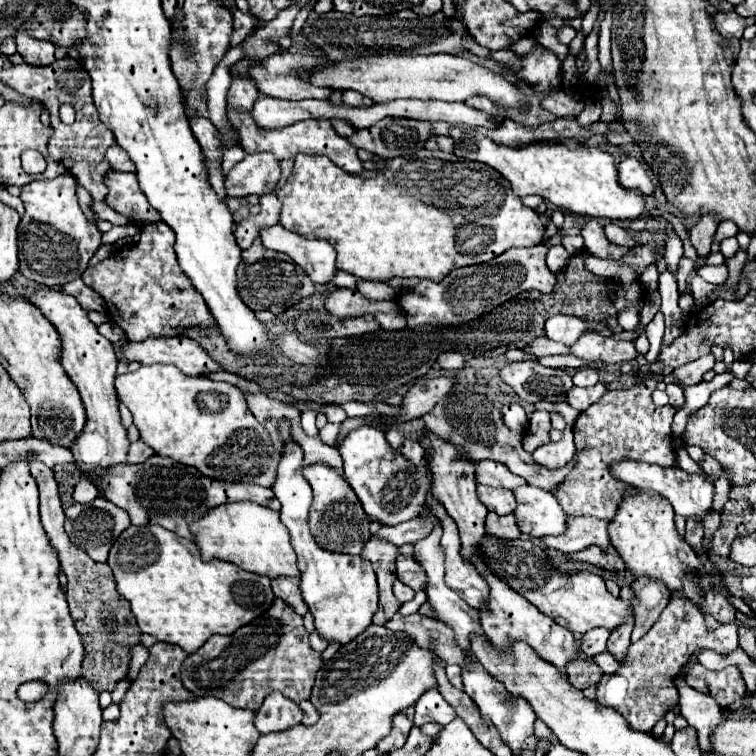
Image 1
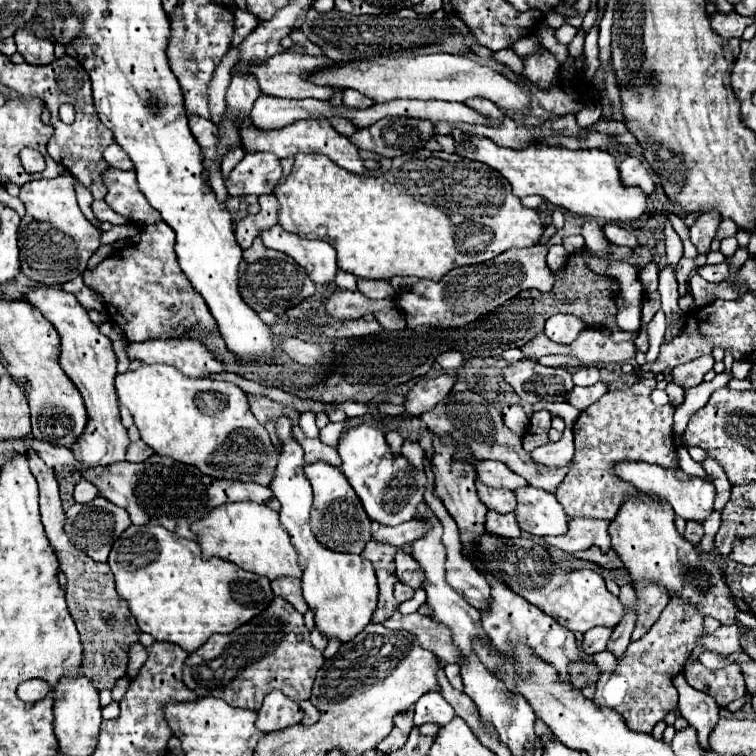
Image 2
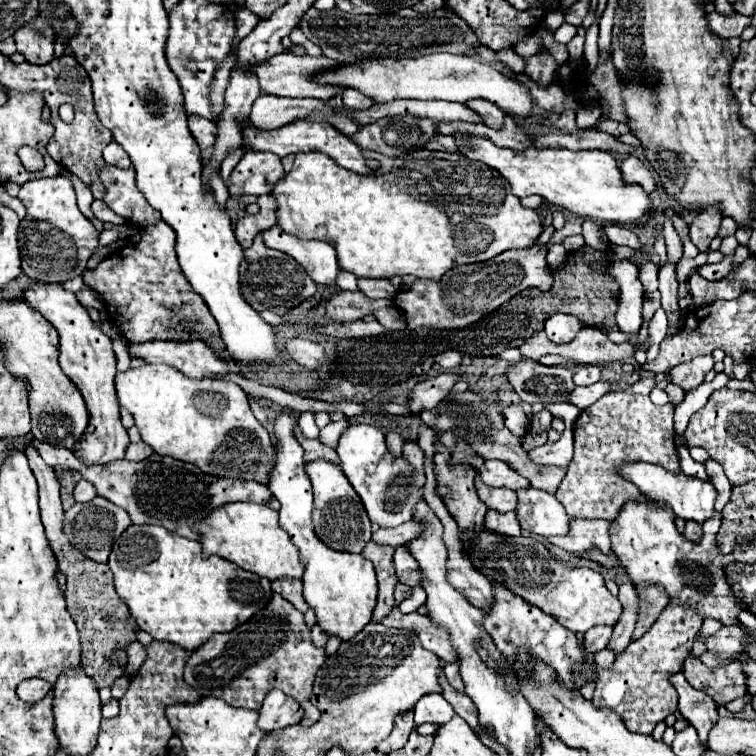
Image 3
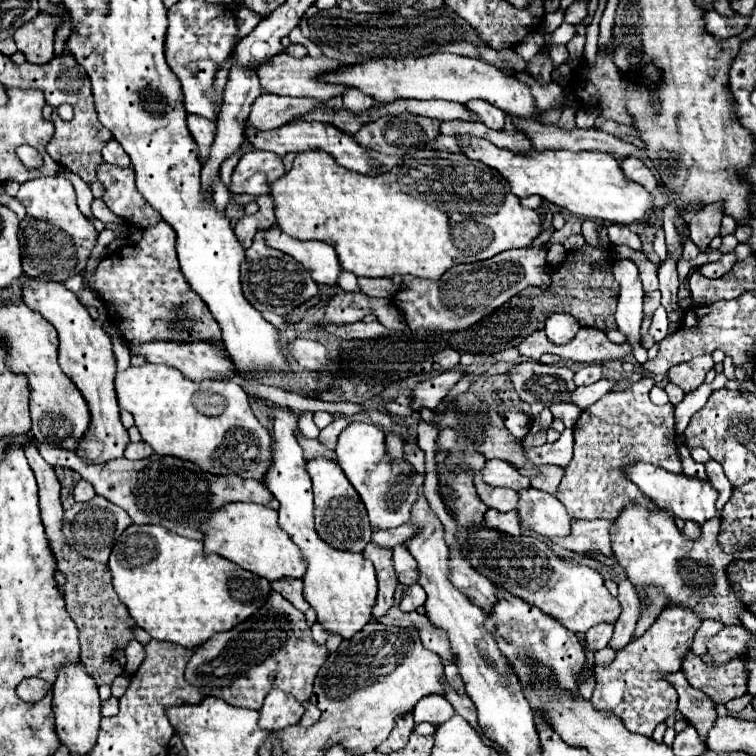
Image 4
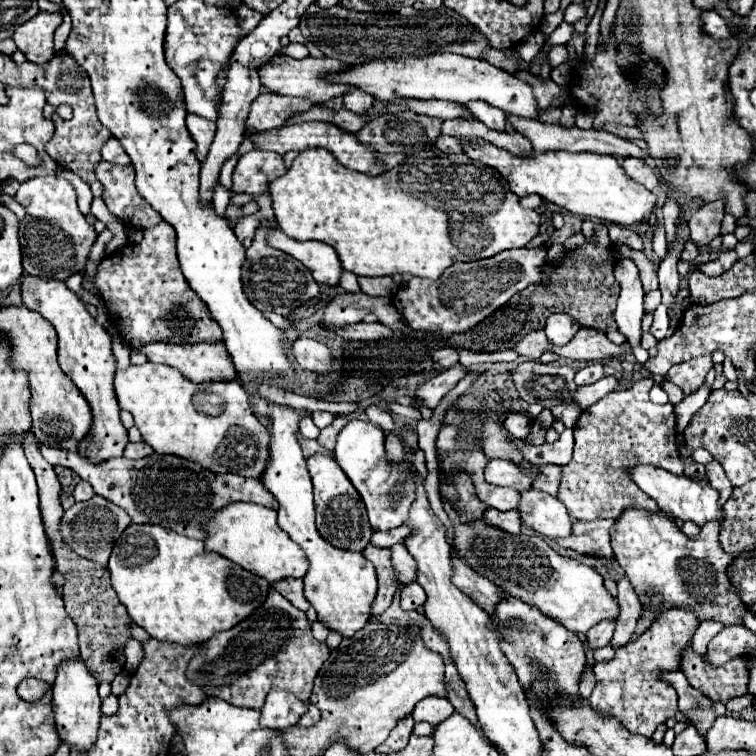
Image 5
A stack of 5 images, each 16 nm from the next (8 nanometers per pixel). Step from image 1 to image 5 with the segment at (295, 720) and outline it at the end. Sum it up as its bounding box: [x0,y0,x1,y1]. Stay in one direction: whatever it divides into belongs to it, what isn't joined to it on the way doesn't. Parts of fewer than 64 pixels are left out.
[260,690,306,730]

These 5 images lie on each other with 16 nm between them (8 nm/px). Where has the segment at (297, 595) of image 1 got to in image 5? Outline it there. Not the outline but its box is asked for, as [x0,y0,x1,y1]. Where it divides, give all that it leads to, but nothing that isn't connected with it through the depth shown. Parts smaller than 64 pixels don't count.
[272,578,310,612]

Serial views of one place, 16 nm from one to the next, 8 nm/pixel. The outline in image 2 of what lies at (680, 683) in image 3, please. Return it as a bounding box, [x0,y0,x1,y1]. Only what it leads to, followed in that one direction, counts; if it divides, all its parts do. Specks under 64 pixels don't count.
[672,674,720,752]

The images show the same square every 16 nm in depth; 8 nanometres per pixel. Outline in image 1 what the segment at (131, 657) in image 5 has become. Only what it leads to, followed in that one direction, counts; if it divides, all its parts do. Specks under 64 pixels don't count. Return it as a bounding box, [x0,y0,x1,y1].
[128,646,148,682]

